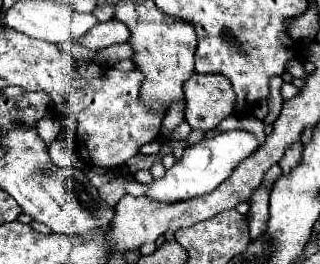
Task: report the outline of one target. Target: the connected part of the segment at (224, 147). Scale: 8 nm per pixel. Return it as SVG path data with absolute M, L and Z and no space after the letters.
M246 130L222 132L214 138L186 146L184 156L170 170L166 170L166 176L150 184L148 198L170 204L170 202L182 202L182 200L190 200L196 196L204 196L212 192L214 188L218 188L244 158L248 158L252 152L258 150L258 146L260 146L258 138Z

